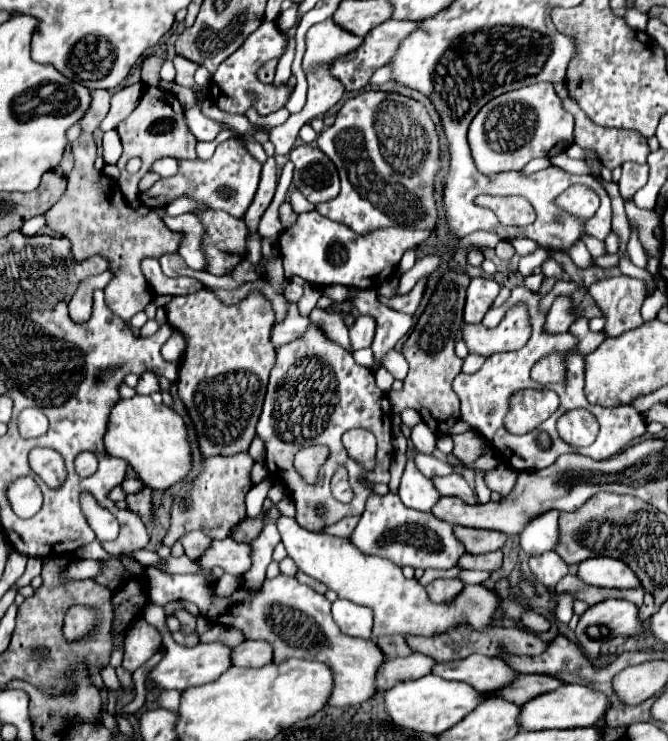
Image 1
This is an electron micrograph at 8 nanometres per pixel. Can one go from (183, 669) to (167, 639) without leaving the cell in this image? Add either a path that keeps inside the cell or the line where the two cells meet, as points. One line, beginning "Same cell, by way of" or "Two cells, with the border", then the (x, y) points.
Same cell, by way of (178, 654)

